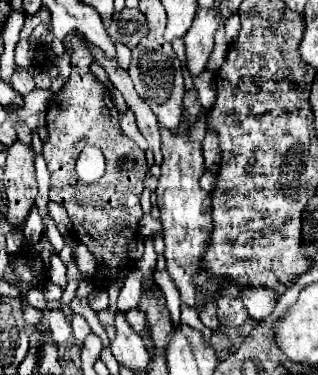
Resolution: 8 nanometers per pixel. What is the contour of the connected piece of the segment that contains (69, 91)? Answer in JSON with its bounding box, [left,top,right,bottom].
[44,32,148,286]

